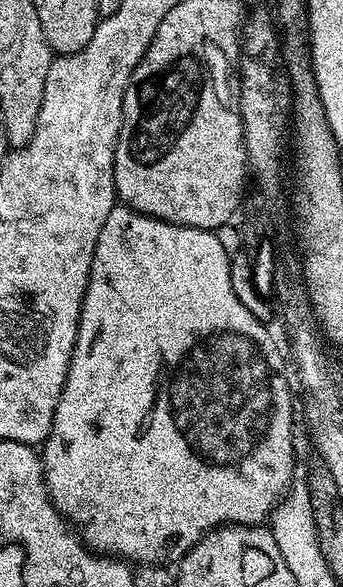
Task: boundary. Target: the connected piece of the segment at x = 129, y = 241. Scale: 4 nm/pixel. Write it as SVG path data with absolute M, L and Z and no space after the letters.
M117 206L117 207L115 207L115 209L114 209L114 210L113 210L113 211L111 211L111 213L110 213L110 214L109 214L109 218L105 218L105 226L101 226L101 234L100 234L100 235L99 235L99 237L98 237L98 238L97 238L97 246L96 246L96 247L95 247L95 253L94 253L94 254L93 254L93 266L92 266L92 267L91 267L91 273L90 273L90 274L89 274L89 282L88 282L88 284L87 284L87 289L86 289L86 290L85 290L85 298L84 298L84 299L83 299L83 305L82 305L82 306L81 306L81 314L80 314L80 315L79 315L79 329L78 329L78 330L77 330L77 338L76 338L76 339L75 339L75 345L74 345L74 346L73 346L73 354L72 354L72 355L71 355L71 361L70 361L70 362L69 362L69 370L68 370L68 371L67 371L67 377L66 377L66 378L65 378L65 382L64 382L64 383L63 383L63 396L62 396L62 398L60 398L60 400L59 400L59 401L58 401L58 402L57 402L57 410L56 410L56 411L55 411L55 413L54 413L54 414L53 414L53 426L52 426L52 427L51 427L51 433L50 433L50 434L49 434L49 435L48 435L48 436L47 436L47 438L46 438L46 440L44 440L44 441L43 441L43 443L42 443L42 445L41 445L41 459L42 459L42 462L43 462L43 480L44 480L44 482L46 482L46 484L47 484L47 492L48 492L48 494L50 494L50 495L51 495L51 501L52 501L52 502L53 502L53 503L55 503L55 508L56 508L56 509L57 509L57 510L58 510L58 512L60 512L60 514L62 514L62 515L63 515L63 516L64 516L64 518L65 518L65 519L66 519L66 520L67 520L67 521L68 521L68 522L69 522L69 523L70 523L70 525L71 525L71 527L72 527L72 529L74 529L74 531L76 531L76 532L78 532L78 533L79 533L79 538L80 538L80 540L82 540L82 541L83 541L83 543L84 543L84 544L86 544L86 545L87 545L87 547L88 547L88 548L90 548L90 549L91 549L91 551L92 551L92 552L97 552L97 553L100 553L100 554L106 554L106 555L108 555L108 556L110 556L110 557L112 557L112 558L118 558L118 559L120 559L120 560L122 560L122 561L124 561L124 562L130 562L130 563L131 563L131 564L132 564L132 565L135 565L135 566L142 566L142 565L145 565L145 564L158 564L158 565L160 565L160 566L163 566L163 565L166 565L166 564L167 564L167 563L168 563L168 562L171 562L171 561L167 561L167 560L172 560L172 562L178 562L178 561L180 561L180 560L182 560L182 558L183 558L183 556L184 556L184 555L185 555L185 554L186 554L186 552L187 552L187 551L188 551L188 550L189 550L189 549L191 549L191 548L192 548L192 547L193 547L193 545L195 545L195 544L197 544L197 543L198 543L198 542L199 542L199 540L200 540L200 539L201 539L201 538L202 538L202 536L206 536L206 535L207 535L207 533L208 533L208 532L212 532L212 530L213 530L213 529L214 529L214 528L222 528L222 527L223 527L223 525L224 525L224 524L250 524L250 525L252 525L252 526L259 526L259 525L262 525L262 524L263 524L263 523L264 523L264 521L266 521L266 520L267 520L267 519L268 519L268 517L270 517L270 515L271 515L271 513L272 513L272 511L273 511L273 509L274 509L274 508L275 508L275 507L276 507L276 505L278 505L278 504L279 504L279 503L280 503L280 500L281 500L281 498L283 498L283 497L286 497L286 495L287 495L287 493L288 493L288 491L289 491L289 489L290 489L290 486L291 486L291 481L292 481L292 480L294 480L294 479L296 479L296 476L297 476L297 472L295 472L295 406L296 406L296 410L297 410L297 404L296 404L296 402L295 402L295 404L294 404L294 402L293 402L293 401L291 401L291 384L290 384L290 382L289 382L289 381L287 381L287 376L286 376L286 374L285 374L285 373L283 373L283 356L282 356L282 354L281 354L281 353L279 353L279 344L278 344L278 342L277 342L277 341L275 341L275 340L274 340L274 338L273 338L273 337L271 337L271 332L270 332L270 330L269 330L269 329L267 329L267 327L268 327L268 325L267 325L267 324L266 324L266 323L264 323L264 321L261 321L261 320L258 320L258 318L257 318L257 317L256 317L256 316L254 316L254 315L253 315L253 314L249 314L249 310L245 310L245 306L241 306L241 301L239 301L239 300L238 300L238 299L237 299L237 294L233 294L233 282L232 282L232 281L231 281L231 256L230 256L230 255L229 255L229 254L228 254L228 252L227 252L227 251L226 251L226 250L225 250L225 246L221 246L221 242L220 242L220 241L219 241L219 238L218 238L218 235L216 235L216 233L215 233L215 232L214 232L214 231L211 231L211 230L208 230L208 229L206 229L206 228L186 228L186 227L185 227L185 226L181 226L181 225L180 225L180 224L170 224L170 223L169 223L169 222L165 222L165 221L164 221L164 220L158 220L158 219L157 219L157 218L153 218L153 217L152 217L152 216L142 216L142 214L141 214L141 213L140 213L140 212L135 212L135 211L134 211L134 210L133 210L133 209L132 209L132 208L128 208L128 207L126 207L126 206Z

